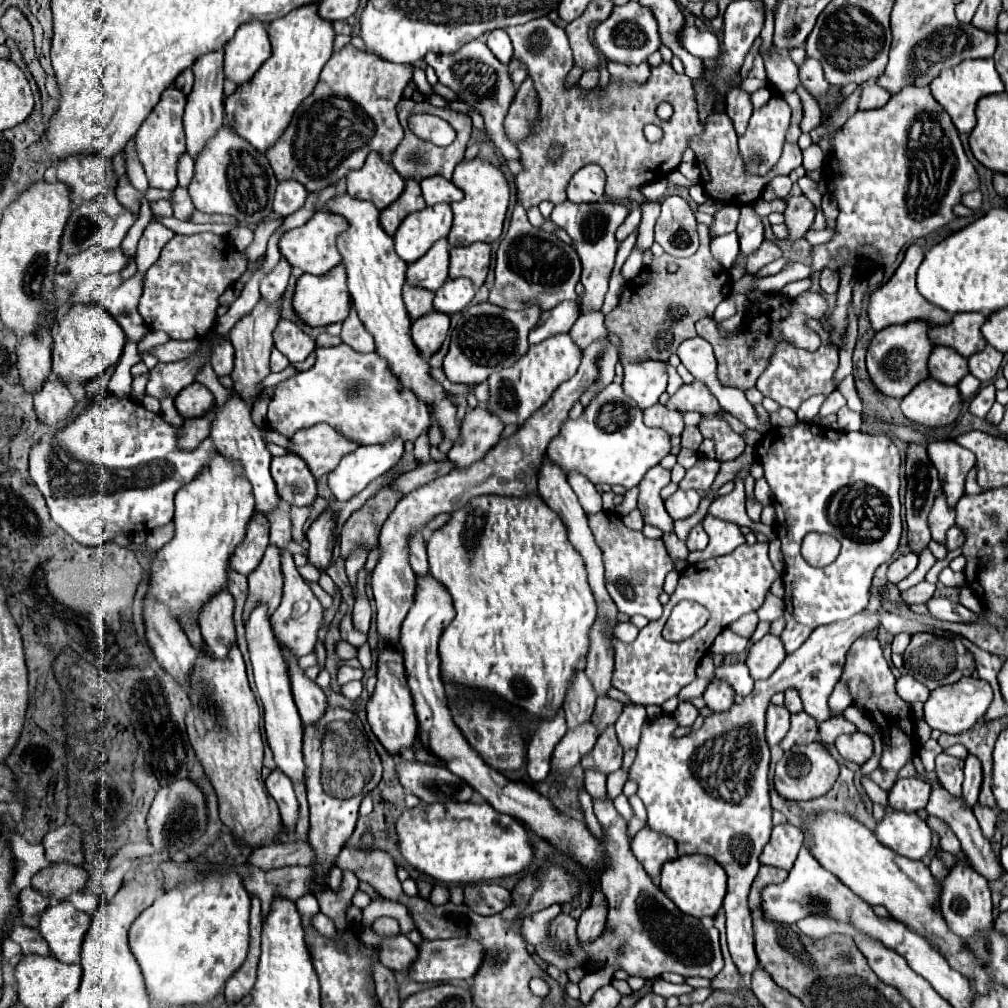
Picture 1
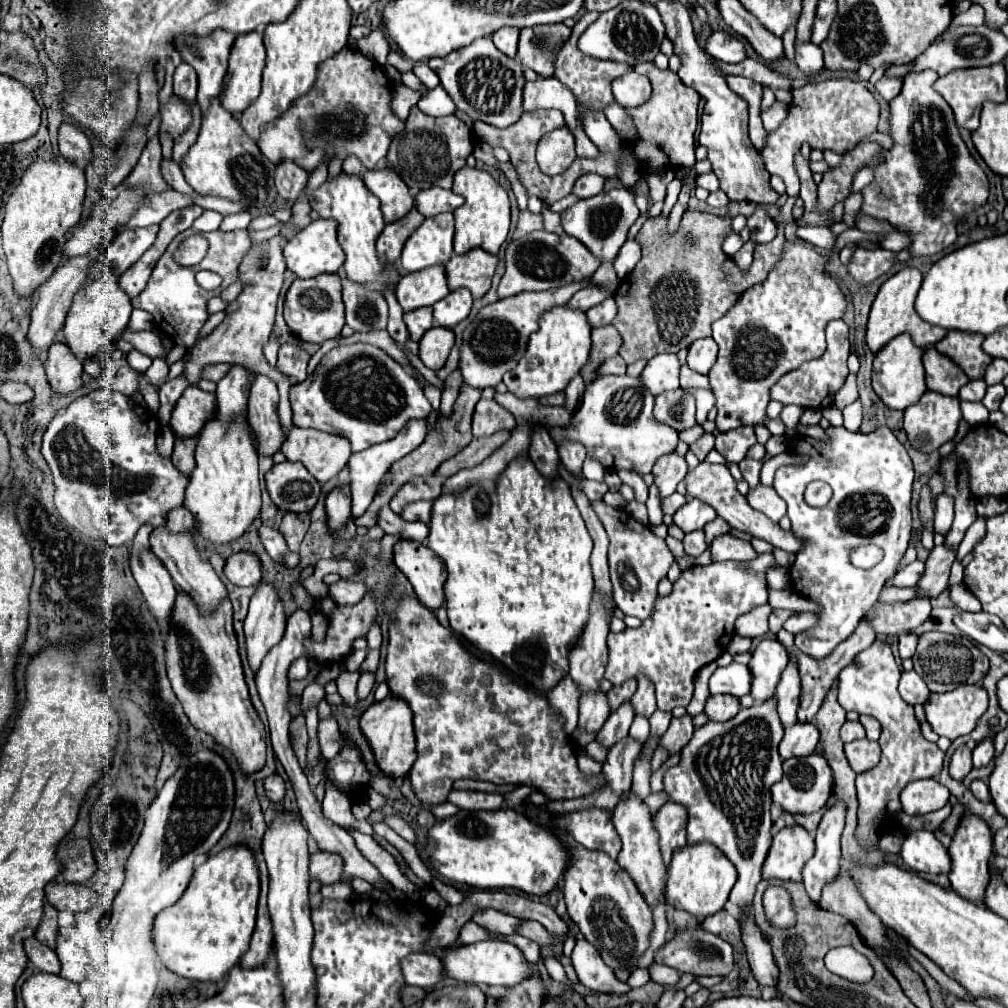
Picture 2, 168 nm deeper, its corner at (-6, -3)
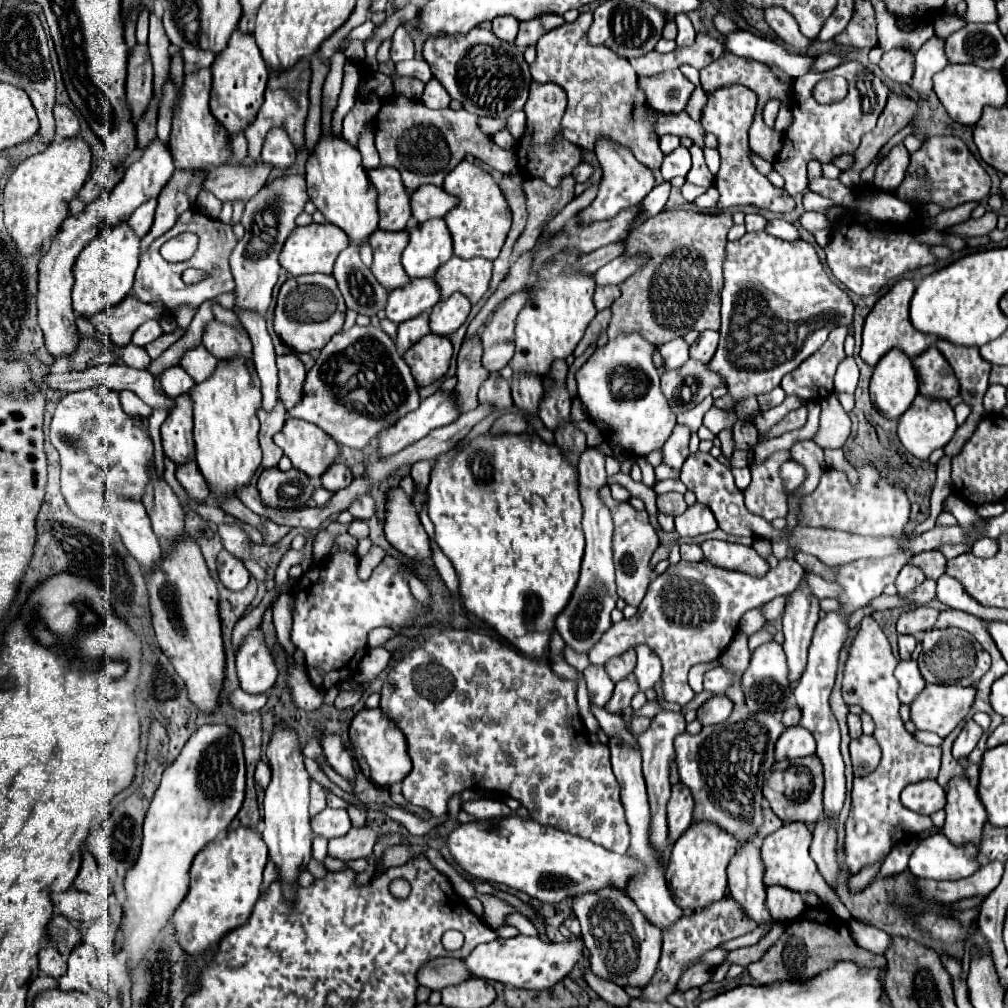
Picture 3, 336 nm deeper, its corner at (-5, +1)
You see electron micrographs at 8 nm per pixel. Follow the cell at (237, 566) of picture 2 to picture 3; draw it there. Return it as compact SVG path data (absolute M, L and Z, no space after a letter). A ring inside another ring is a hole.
M223 550L217 558L219 564L219 580L229 588L229 590L241 590L247 586L249 582L249 572L245 568L245 564L233 556L231 552Z

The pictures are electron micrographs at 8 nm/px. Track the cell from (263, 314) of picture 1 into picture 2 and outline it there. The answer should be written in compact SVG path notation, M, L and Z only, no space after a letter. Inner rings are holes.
M258 374L248 398L248 424L256 438L260 438L258 454L274 456L284 444L286 436L278 420L278 390L276 384Z

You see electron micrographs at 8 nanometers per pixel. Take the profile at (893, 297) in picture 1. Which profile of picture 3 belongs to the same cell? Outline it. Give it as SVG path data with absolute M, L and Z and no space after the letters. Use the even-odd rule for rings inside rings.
M897 280L891 290L881 296L877 300L877 304L873 306L873 310L869 312L867 320L865 320L865 328L863 328L863 346L861 346L861 358L869 364L875 366L879 362L879 358L889 352L891 348L901 348L909 358L915 358L917 354L921 354L923 350L927 350L929 346L933 346L937 342L935 334L923 334L919 330L915 330L915 326L911 324L909 318L909 302L911 296L915 292L915 284L913 280Z

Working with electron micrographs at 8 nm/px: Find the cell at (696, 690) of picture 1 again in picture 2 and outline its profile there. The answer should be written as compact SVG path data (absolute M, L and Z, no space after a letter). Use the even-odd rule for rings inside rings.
M730 662L724 668L716 668L710 676L710 694L730 694L740 698L750 692L750 680L748 666Z

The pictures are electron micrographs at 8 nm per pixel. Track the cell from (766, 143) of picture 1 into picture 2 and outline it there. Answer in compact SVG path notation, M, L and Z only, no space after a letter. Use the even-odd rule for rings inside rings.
M830 78L824 82L810 82L798 90L792 90L792 104L788 118L782 126L768 136L768 146L762 150L766 170L784 180L788 196L798 196L800 178L794 168L794 156L805 142L812 149L832 150L844 154L854 148L862 138L876 132L880 118L880 104L862 82L850 78Z

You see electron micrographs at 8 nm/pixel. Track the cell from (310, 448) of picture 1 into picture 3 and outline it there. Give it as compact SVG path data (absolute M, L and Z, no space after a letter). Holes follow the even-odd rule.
M289 418L283 430L275 434L275 444L291 460L293 468L309 474L309 478L321 478L339 456L339 444L319 426L305 420Z

